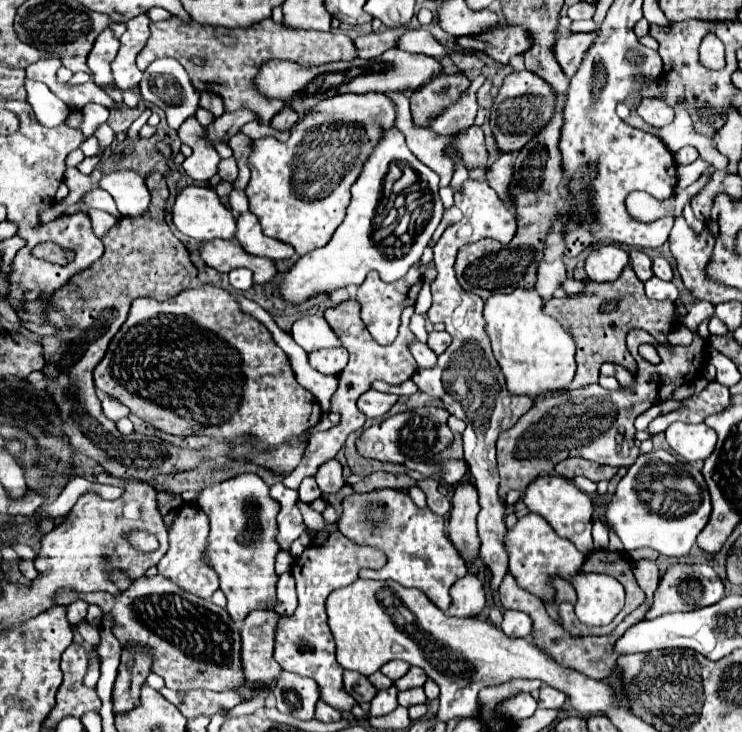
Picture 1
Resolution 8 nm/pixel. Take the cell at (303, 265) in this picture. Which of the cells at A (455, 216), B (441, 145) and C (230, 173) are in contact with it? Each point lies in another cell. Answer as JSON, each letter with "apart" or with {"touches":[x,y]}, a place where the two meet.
{"A":{"touches":[438,224]},"B":{"touches":[415,155]},"C":"apart"}

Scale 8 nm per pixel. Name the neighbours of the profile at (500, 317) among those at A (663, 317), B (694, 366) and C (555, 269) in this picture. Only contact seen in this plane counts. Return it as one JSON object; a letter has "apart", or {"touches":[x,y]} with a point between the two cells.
{"A":{"touches":[566,330]},"B":{"touches":[549,394]},"C":{"touches":[539,294]}}

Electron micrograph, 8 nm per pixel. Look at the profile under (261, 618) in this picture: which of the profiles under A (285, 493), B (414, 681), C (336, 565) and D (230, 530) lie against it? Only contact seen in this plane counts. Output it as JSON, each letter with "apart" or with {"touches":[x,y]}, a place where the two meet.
{"A":"apart","B":"apart","C":{"touches":[274,644]},"D":{"touches":[254,610]}}

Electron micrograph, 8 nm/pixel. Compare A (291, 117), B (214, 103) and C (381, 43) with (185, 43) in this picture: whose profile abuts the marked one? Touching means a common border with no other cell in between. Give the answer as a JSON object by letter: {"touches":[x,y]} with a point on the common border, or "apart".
{"A":{"touches":[275,114]},"B":{"touches":[216,94]},"C":{"touches":[354,48]}}

